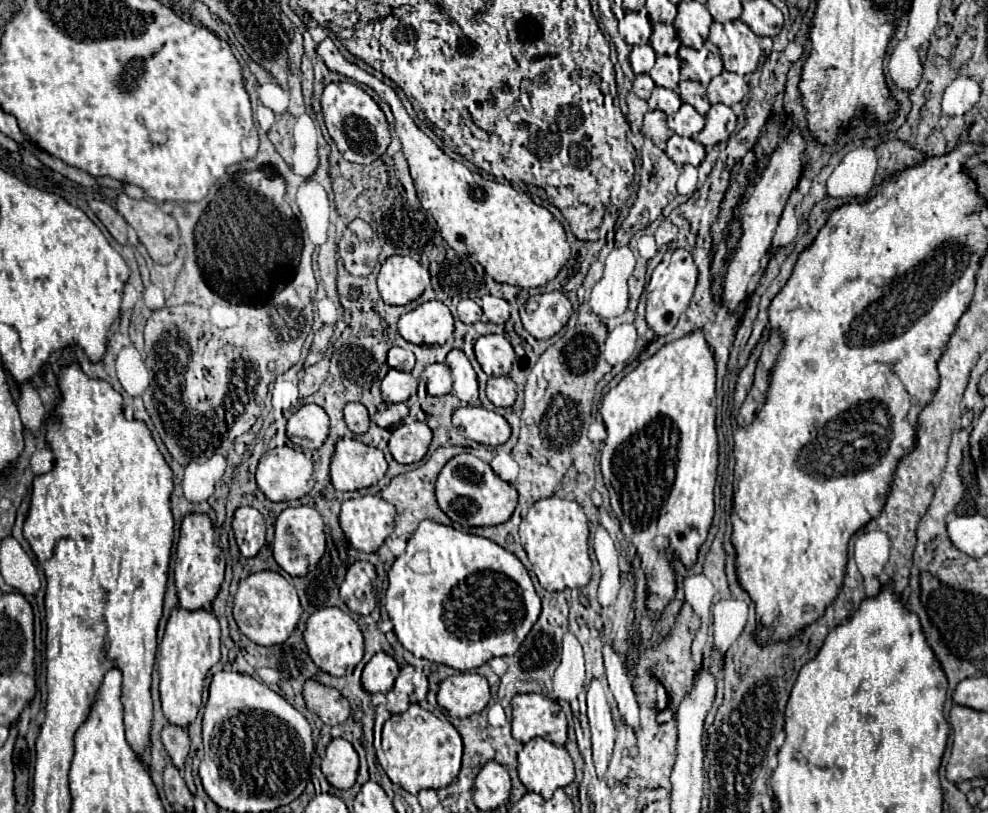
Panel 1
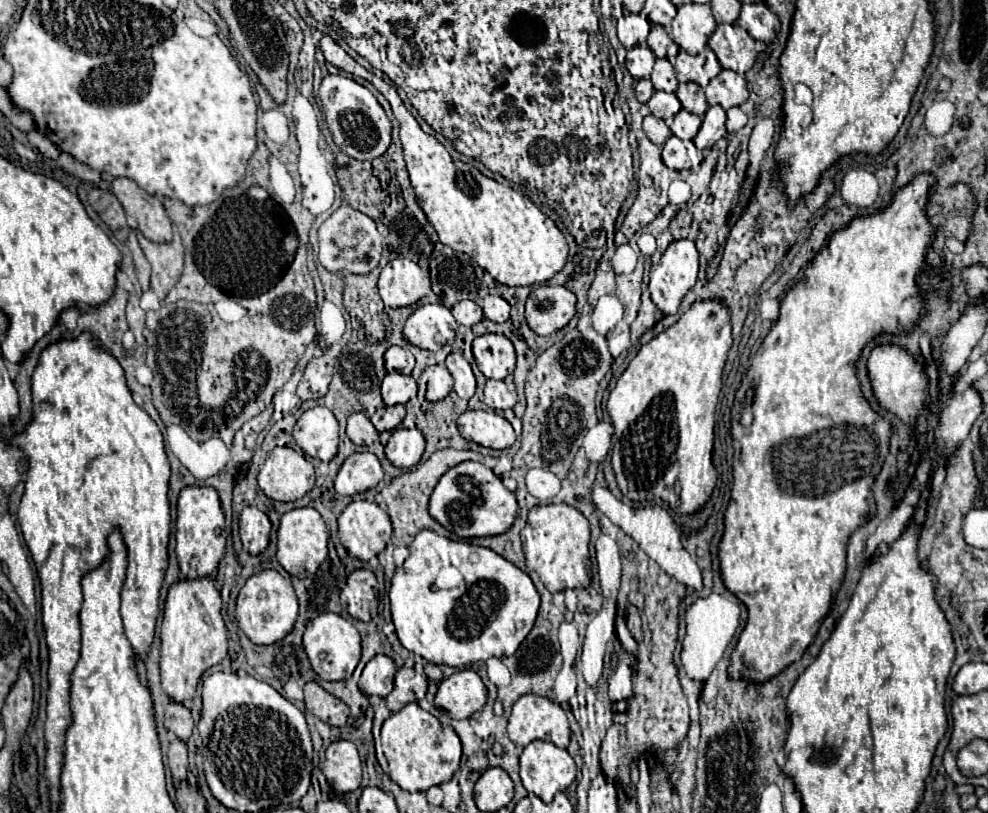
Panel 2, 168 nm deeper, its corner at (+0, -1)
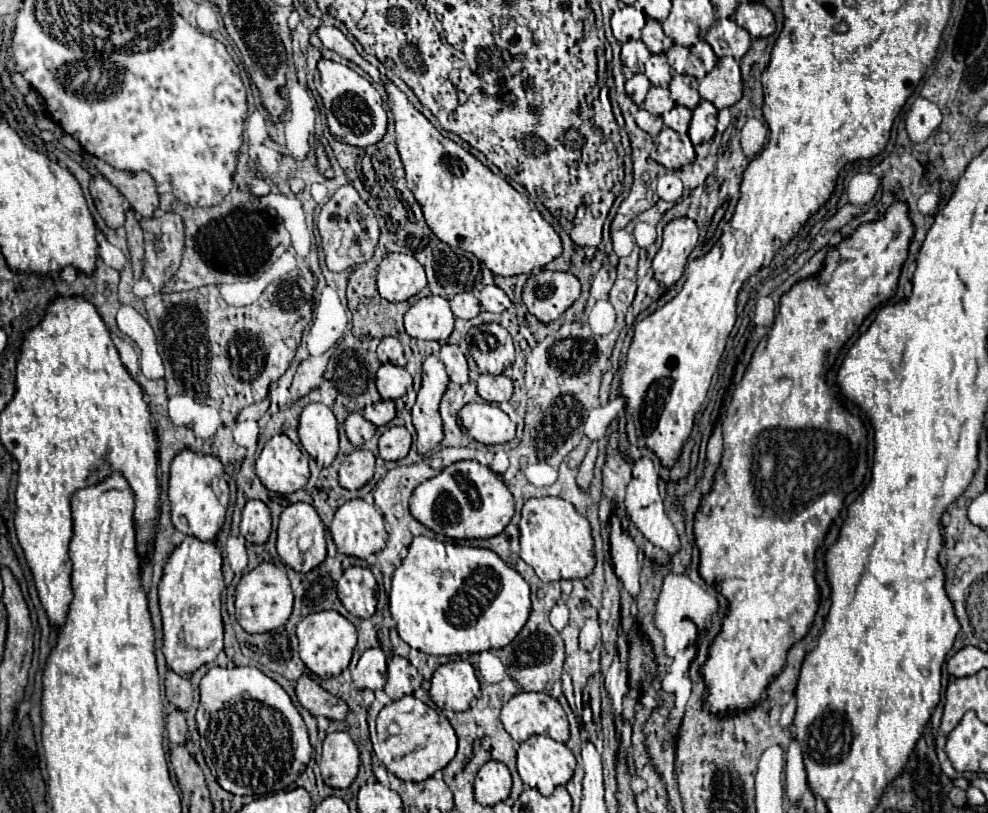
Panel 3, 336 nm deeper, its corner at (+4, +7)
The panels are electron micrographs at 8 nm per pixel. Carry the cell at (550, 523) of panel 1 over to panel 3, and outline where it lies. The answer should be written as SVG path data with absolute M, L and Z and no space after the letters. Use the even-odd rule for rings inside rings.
M560 497L528 499L522 507L520 519L520 557L536 571L544 583L560 579L584 579L594 569L594 541L590 523L582 517L572 503Z

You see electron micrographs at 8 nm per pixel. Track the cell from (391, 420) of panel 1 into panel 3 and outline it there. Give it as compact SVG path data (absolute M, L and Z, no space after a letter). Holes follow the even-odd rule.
M378 401L378 403L372 403L364 409L364 417L374 423L376 427L382 427L386 423L390 423L396 415L396 405L394 401Z

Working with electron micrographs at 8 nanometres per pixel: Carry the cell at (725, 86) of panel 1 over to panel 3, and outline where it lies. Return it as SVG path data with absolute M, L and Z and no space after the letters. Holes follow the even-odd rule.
M722 57L716 67L700 81L702 99L714 103L718 109L730 107L742 97L742 77L738 61Z

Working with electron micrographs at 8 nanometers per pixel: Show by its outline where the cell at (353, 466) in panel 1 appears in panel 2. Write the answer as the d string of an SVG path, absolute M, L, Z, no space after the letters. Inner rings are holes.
M352 453L334 479L336 493L358 495L376 487L384 477L382 465L374 453Z

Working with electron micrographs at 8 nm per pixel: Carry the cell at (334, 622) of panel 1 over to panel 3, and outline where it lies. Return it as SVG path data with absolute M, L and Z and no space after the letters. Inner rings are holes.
M320 611L320 613L306 615L296 625L296 635L300 643L300 659L318 677L340 675L348 667L352 659L352 651L356 647L356 629L338 611Z

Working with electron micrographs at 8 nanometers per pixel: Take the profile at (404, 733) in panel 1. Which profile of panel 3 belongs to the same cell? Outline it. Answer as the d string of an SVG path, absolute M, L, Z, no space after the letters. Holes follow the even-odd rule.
M404 695L402 699L382 707L376 717L376 729L380 743L378 757L386 769L402 781L418 783L432 777L436 771L442 771L457 752L458 739L448 719L414 695Z

